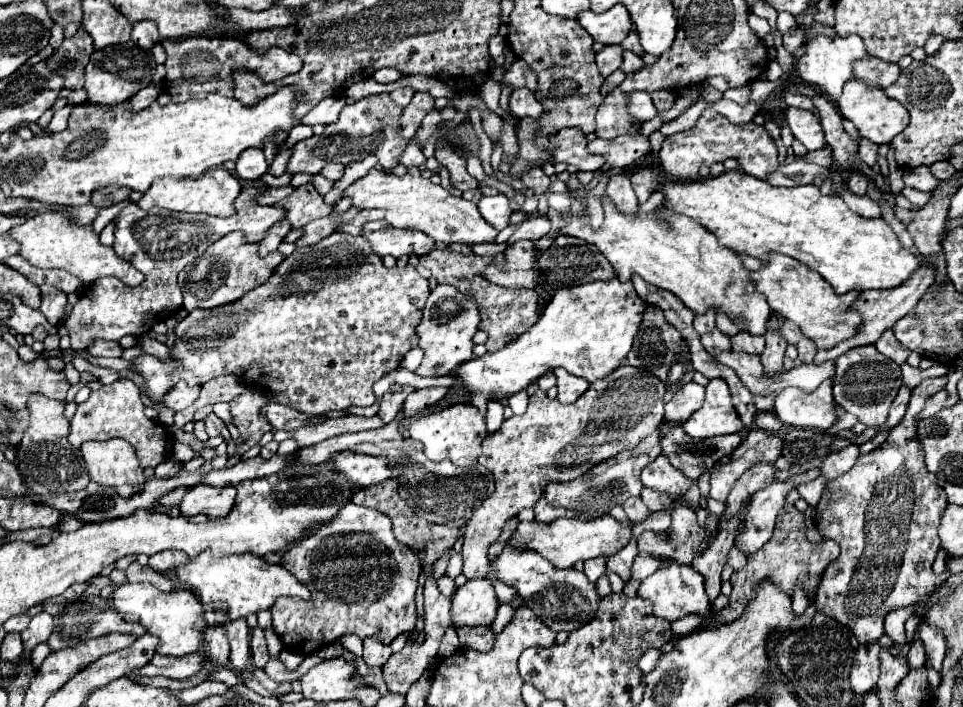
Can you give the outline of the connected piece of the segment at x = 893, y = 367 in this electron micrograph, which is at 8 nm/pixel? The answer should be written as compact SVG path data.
M862 345L848 349L836 359L836 377L834 377L834 399L836 403L846 409L848 413L856 415L860 423L868 423L868 427L882 427L886 421L886 411L890 409L890 403L894 401L894 395L902 387L902 373L900 365L896 365L892 359L886 359L874 345Z

